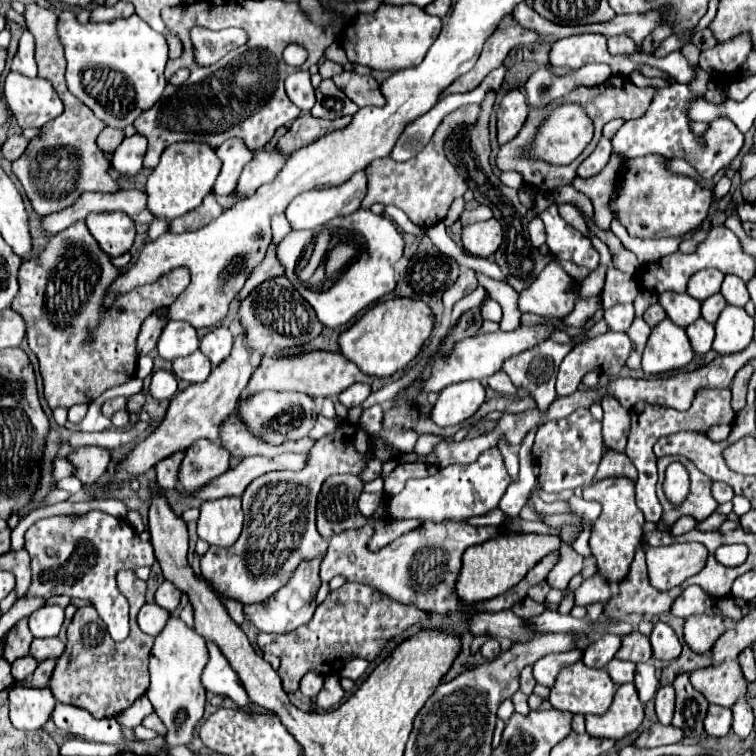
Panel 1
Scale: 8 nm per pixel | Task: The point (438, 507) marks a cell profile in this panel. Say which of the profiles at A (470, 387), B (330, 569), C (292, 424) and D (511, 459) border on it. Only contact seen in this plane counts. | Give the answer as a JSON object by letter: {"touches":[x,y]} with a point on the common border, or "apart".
{"A":"apart","B":{"touches":[443,520]},"C":"apart","D":{"touches":[504,461]}}

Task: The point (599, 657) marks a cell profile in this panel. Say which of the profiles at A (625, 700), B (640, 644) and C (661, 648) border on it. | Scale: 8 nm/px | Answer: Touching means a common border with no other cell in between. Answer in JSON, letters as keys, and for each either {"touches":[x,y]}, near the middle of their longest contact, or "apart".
{"A":"apart","B":{"touches":[619,646]},"C":"apart"}

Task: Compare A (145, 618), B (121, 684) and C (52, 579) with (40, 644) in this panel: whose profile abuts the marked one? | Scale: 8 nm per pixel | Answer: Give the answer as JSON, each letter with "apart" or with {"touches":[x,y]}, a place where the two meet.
{"A":"apart","B":{"touches":[63,651]},"C":"apart"}

